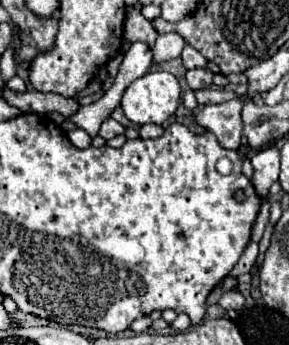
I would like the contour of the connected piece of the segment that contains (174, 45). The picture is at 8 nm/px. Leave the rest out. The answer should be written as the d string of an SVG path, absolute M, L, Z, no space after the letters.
M168 32L168 34L160 34L156 44L154 44L154 64L162 64L162 62L168 62L172 58L178 58L182 48L184 48L184 38L174 34L174 32Z

